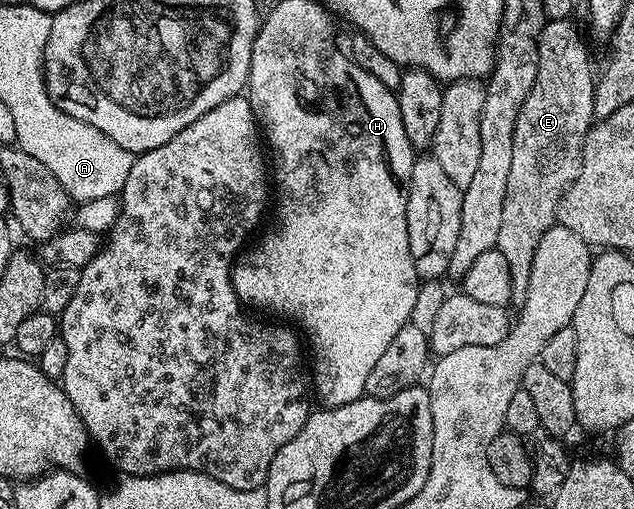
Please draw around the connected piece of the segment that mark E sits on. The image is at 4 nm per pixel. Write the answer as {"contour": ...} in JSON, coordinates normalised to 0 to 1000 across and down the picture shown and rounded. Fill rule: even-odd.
{"contour":[[[901,35],[893,39],[864,39],[863,49],[853,59],[850,96],[847,98],[847,114],[850,116],[847,122],[847,161],[842,173],[834,177],[834,185],[822,208],[822,224],[815,224],[815,248],[809,253],[809,310],[803,332],[803,358],[797,358],[797,397],[790,411],[790,452],[784,458],[781,485],[787,489],[787,497],[797,507],[797,517],[803,523],[806,585],[812,593],[822,593],[828,585],[831,564],[834,562],[834,538],[841,530],[841,499],[847,491],[847,475],[853,475],[853,460],[860,460],[860,452],[866,452],[879,438],[875,415],[894,367],[913,348],[913,328],[920,308],[920,281],[927,259],[932,255],[932,246],[940,242],[942,236],[938,224],[938,159],[942,149],[935,134],[932,141],[932,114],[926,106],[926,86],[920,81],[920,71],[913,65],[913,55],[904,41],[905,37]]]}

